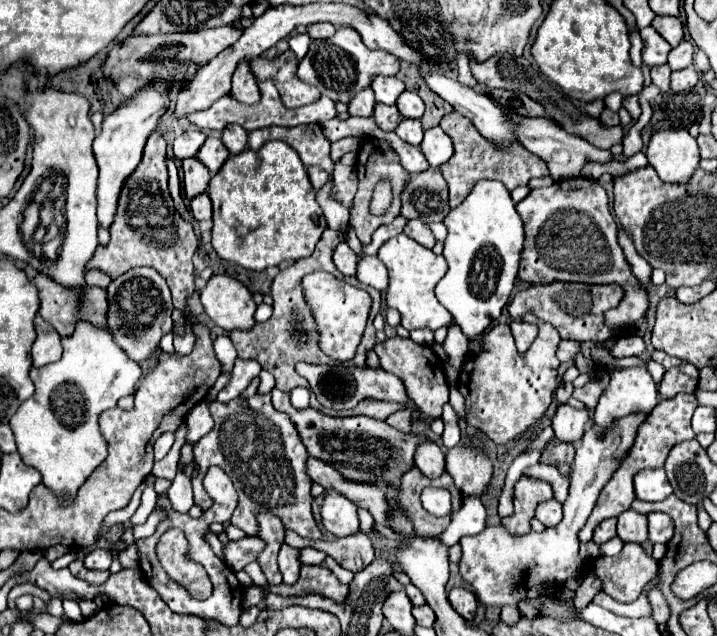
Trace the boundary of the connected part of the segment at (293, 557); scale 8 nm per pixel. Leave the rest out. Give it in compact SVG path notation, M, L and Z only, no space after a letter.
M282 544L280 554L278 554L278 566L280 566L280 572L284 576L284 582L286 584L296 584L298 572L300 572L298 550L292 548L292 546L288 546L288 544Z

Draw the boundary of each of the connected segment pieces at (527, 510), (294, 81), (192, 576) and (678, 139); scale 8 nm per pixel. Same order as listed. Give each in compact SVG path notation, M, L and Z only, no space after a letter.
M522 476L514 488L514 514L502 518L504 526L514 534L527 534L531 530L534 510L540 502L552 498L552 486L544 480Z
M286 50L274 58L258 56L252 60L252 74L258 82L272 80L280 92L280 98L288 108L298 108L312 104L320 98L318 88L312 88L310 84L304 84L296 76L298 58L292 50Z
M168 528L156 544L156 554L172 580L186 588L192 598L206 600L210 596L208 574L200 564L188 559L188 548L182 530Z
M660 130L646 148L650 166L664 182L684 184L700 166L700 148L688 130Z

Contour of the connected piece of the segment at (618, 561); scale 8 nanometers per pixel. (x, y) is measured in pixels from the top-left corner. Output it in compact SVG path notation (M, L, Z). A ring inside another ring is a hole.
M624 544L618 556L600 556L588 568L602 580L604 592L624 604L638 600L644 586L658 572L656 560L640 544Z

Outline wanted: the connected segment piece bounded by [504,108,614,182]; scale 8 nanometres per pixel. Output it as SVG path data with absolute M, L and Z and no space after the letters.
M504 108L504 112L508 112L508 116L512 116L512 120L516 120L516 124L520 124L520 132L516 132L516 136L520 136L522 146L526 146L526 150L540 156L548 164L550 176L556 182L580 176L580 170L584 168L586 162L608 164L614 158L610 150L596 148L594 144L588 144L588 140L584 140L582 136L570 136L570 132L564 132L564 128L560 128L560 124L552 124L552 120L548 120L548 116L542 116L542 118L524 118L522 116L520 118L506 108Z

